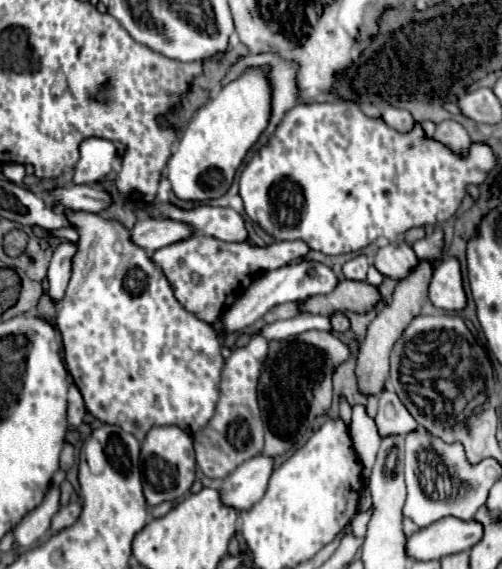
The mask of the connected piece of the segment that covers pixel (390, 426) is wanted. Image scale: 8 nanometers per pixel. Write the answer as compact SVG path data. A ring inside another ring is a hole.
M386 389L380 395L376 427L378 427L380 437L408 435L412 431L418 431L418 423L412 419L412 415L402 407L398 397L394 397L394 393L390 393Z

